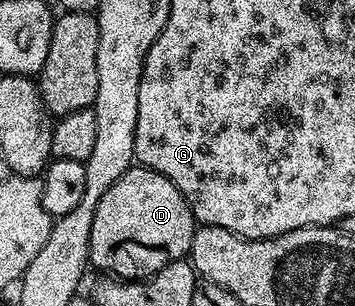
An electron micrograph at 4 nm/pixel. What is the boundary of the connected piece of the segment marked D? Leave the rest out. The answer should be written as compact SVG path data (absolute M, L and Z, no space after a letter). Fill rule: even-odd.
M139 164L132 165L115 184L100 198L99 205L92 209L92 230L89 263L111 277L123 281L145 281L157 275L158 264L183 259L189 255L196 221L187 206L183 193L164 178L158 171L152 171ZM122 189L122 232L108 232L108 203ZM130 240L138 240L138 258L142 262L155 264L134 264L134 248Z

